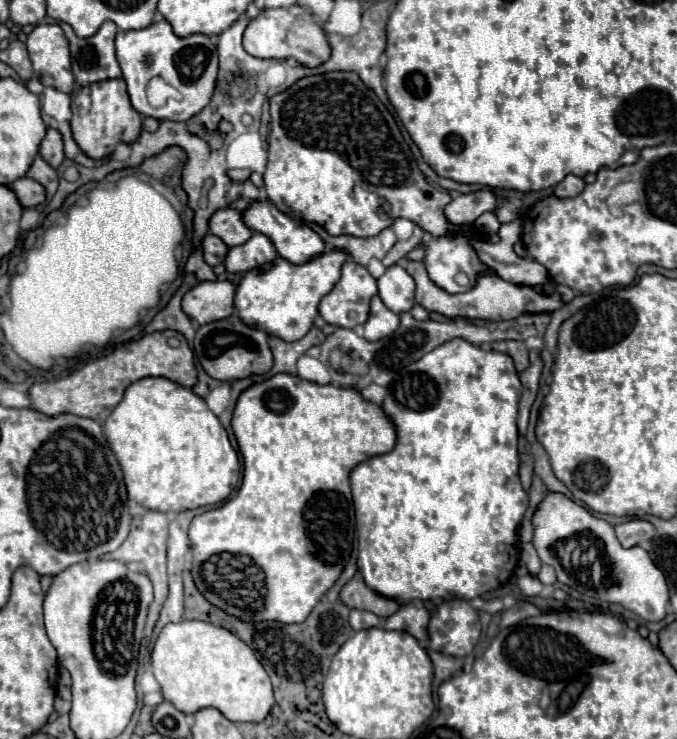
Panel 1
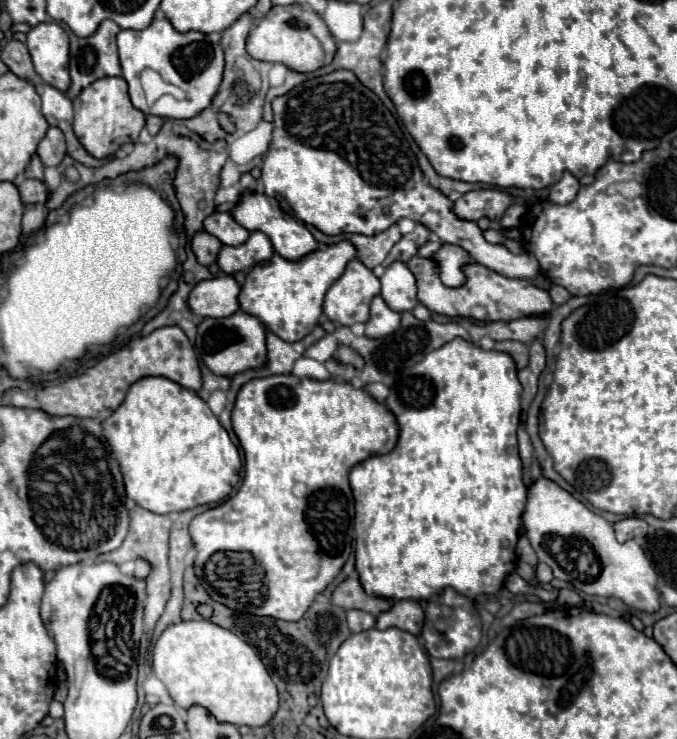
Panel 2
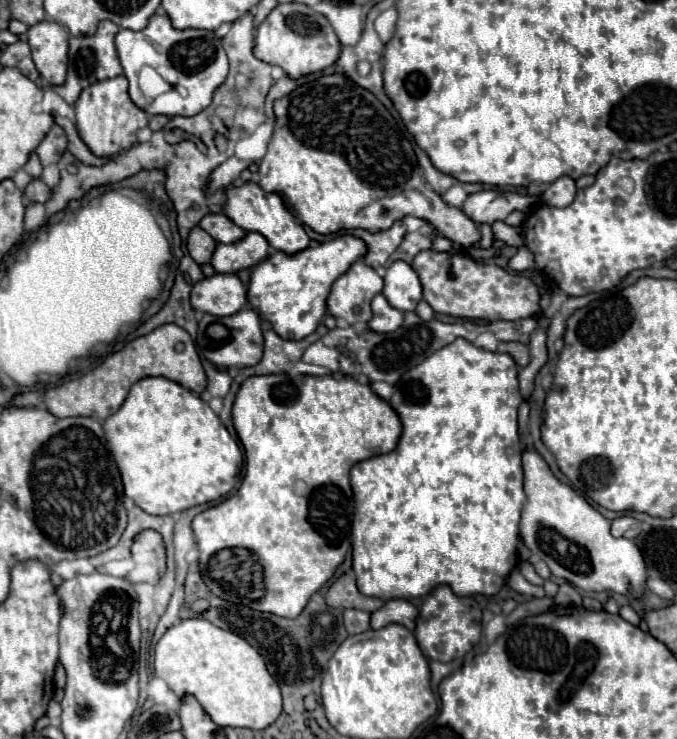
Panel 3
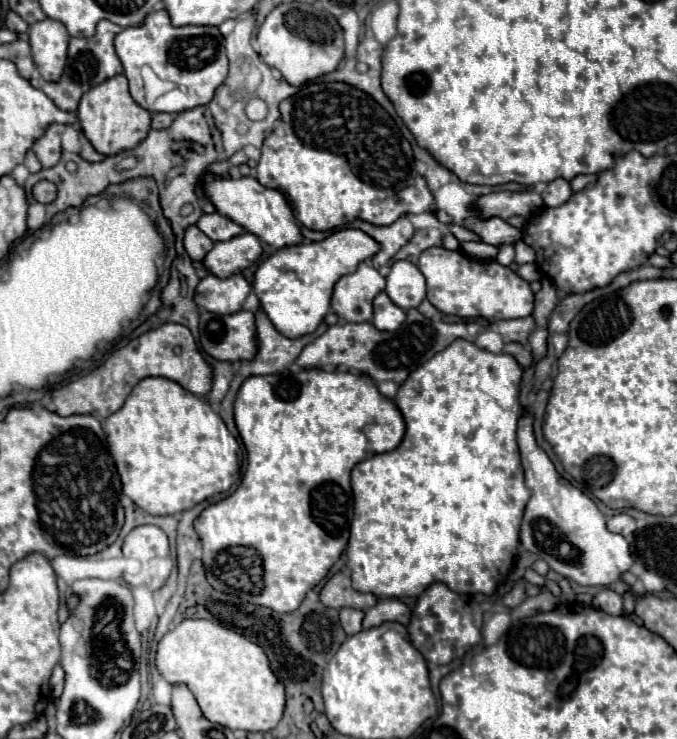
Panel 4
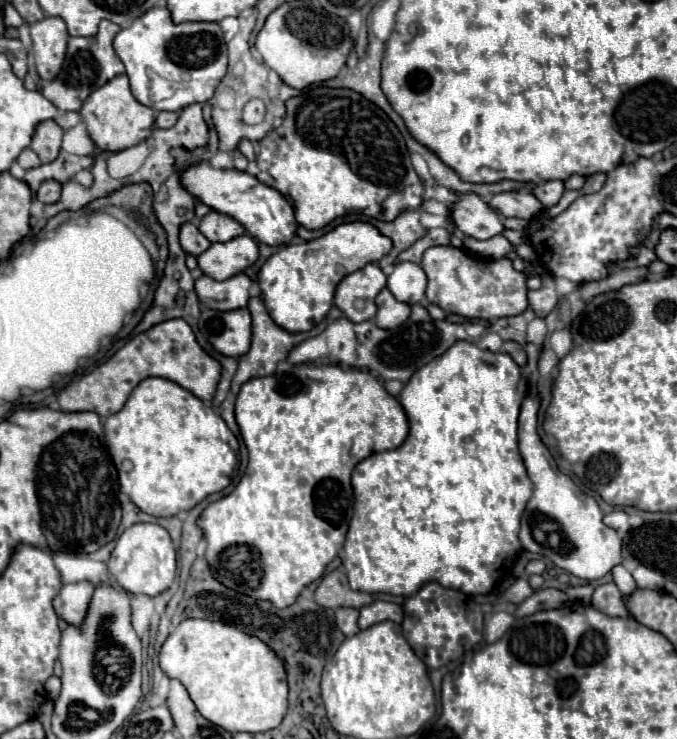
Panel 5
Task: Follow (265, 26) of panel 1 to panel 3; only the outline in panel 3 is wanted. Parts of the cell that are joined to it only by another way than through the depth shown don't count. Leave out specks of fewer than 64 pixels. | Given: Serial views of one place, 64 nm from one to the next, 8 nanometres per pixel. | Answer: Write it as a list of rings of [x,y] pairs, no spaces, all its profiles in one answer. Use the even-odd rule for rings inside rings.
[[[278,4],[256,30],[254,56],[262,62],[280,66],[290,78],[320,72],[336,62],[340,54],[340,40],[328,20],[306,4]]]

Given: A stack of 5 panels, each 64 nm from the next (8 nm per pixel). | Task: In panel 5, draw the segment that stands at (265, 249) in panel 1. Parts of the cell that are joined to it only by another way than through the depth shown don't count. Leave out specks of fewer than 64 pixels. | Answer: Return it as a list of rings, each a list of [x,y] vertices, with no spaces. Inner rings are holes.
[[[242,234],[228,242],[212,244],[198,256],[198,266],[214,280],[226,280],[238,272],[244,272],[258,260],[258,244],[252,236]]]

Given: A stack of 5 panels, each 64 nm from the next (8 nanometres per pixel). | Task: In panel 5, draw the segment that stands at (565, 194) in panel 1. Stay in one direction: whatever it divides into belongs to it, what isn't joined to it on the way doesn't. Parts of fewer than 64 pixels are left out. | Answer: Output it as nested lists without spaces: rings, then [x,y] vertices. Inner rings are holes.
[[[550,180],[550,182],[544,182],[540,186],[536,186],[532,192],[534,196],[546,206],[546,208],[552,208],[560,202],[562,194],[564,194],[564,182],[562,180]]]

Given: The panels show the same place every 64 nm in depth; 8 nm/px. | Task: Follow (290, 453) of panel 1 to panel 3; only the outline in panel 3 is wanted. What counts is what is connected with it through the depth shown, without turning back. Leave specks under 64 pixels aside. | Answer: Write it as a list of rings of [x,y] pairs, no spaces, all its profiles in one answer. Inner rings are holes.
[[[288,374],[248,378],[236,394],[236,402],[232,408],[232,420],[234,420],[236,434],[238,434],[238,438],[244,446],[244,452],[246,452],[246,476],[234,496],[230,496],[228,500],[224,500],[222,504],[218,504],[214,508],[200,512],[192,520],[192,532],[196,536],[196,544],[200,550],[200,560],[198,560],[200,574],[202,574],[204,584],[210,588],[210,592],[222,600],[228,600],[232,604],[244,604],[252,610],[270,612],[270,614],[276,614],[282,618],[296,618],[296,616],[300,616],[300,612],[308,604],[310,596],[314,592],[318,592],[334,576],[336,568],[344,562],[346,554],[350,552],[350,532],[352,532],[352,514],[354,514],[352,490],[348,484],[350,468],[356,462],[366,460],[368,456],[386,454],[386,452],[394,450],[394,446],[398,444],[400,432],[402,432],[402,424],[400,424],[400,418],[394,412],[394,408],[386,400],[380,400],[368,384],[360,384],[348,376],[342,380],[336,380],[334,376],[294,376],[292,378]],[[296,482],[304,482],[304,494],[294,492]]]

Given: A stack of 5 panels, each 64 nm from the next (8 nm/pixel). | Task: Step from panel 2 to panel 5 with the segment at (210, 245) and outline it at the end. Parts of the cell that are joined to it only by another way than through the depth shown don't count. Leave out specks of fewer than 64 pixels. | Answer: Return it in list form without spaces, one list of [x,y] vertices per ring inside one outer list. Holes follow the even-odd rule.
[[[184,224],[184,228],[180,228],[180,244],[182,248],[192,254],[192,256],[200,256],[204,250],[210,248],[210,240],[196,228],[196,224]]]

